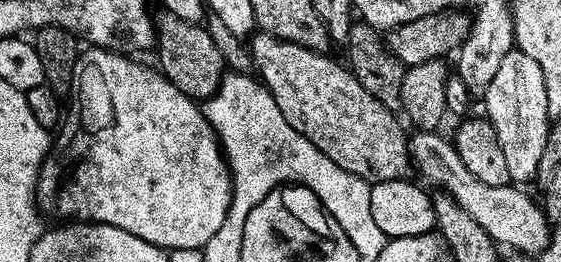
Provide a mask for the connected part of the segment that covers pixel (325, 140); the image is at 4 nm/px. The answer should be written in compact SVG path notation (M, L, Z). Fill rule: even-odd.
M265 33L255 34L249 48L257 74L272 93L276 105L280 105L284 121L308 137L308 141L336 161L340 169L374 183L405 180L410 175L410 144L394 116L397 114L376 101L376 97L360 85L349 66L342 64L341 67L336 60L329 59L329 54L310 51L295 43L283 43L275 35Z

